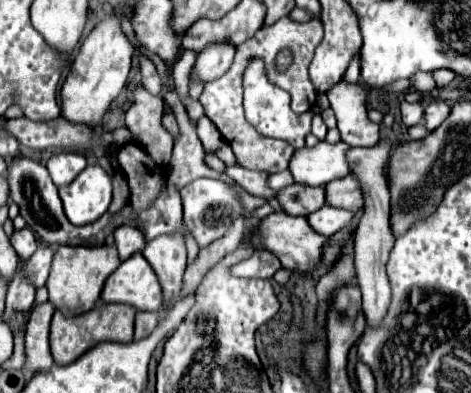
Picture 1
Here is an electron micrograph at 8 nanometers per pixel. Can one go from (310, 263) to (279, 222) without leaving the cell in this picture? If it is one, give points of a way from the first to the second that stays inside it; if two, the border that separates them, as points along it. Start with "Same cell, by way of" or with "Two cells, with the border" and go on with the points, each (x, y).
Same cell, by way of (307, 244), (293, 239)

